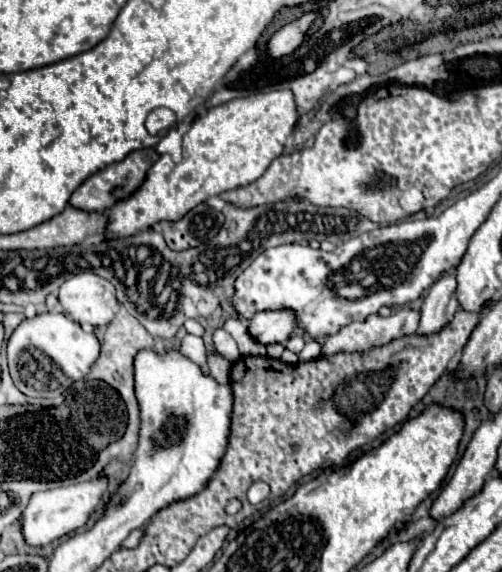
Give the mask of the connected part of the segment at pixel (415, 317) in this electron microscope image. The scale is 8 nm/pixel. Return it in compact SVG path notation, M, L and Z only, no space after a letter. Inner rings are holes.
M400 307L392 315L370 315L366 321L354 321L338 333L324 339L322 355L332 355L338 351L368 351L376 345L384 345L392 339L404 337L418 329L420 311L412 307Z

